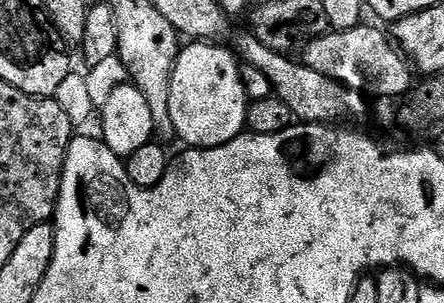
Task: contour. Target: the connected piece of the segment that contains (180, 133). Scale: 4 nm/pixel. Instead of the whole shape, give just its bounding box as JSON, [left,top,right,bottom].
[170,41,249,149]

